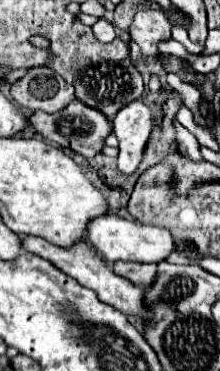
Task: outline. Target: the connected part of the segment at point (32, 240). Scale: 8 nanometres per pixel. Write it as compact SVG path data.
M24 235L22 237L22 249L24 251L30 251L34 255L40 255L40 257L46 257L50 263L54 263L62 273L74 277L80 281L80 285L88 287L88 289L94 289L100 297L100 301L116 307L118 311L126 313L126 315L138 315L140 319L148 319L150 315L146 313L144 305L142 305L142 293L144 289L140 289L138 285L130 283L128 279L122 279L120 275L116 275L110 267L108 267L108 261L92 247L88 245L86 241L76 241L74 245L70 247L58 247L58 245L52 245L50 241L44 241L42 237L34 237L34 235Z

